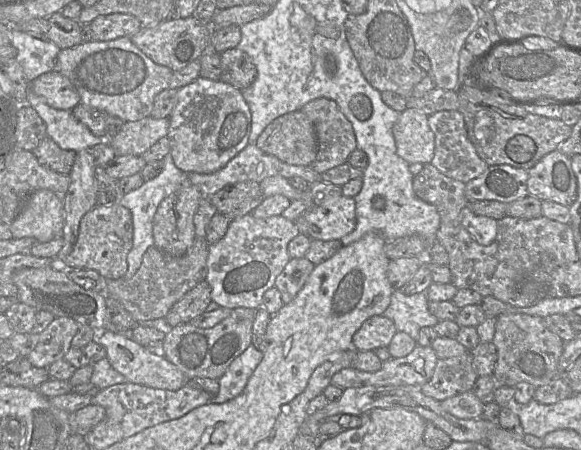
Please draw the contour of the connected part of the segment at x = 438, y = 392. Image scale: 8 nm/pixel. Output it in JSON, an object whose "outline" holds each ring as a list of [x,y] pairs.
{"outline":[[[471,353],[438,359],[431,379],[421,387],[421,391],[426,396],[443,401],[472,391],[477,377]]]}

